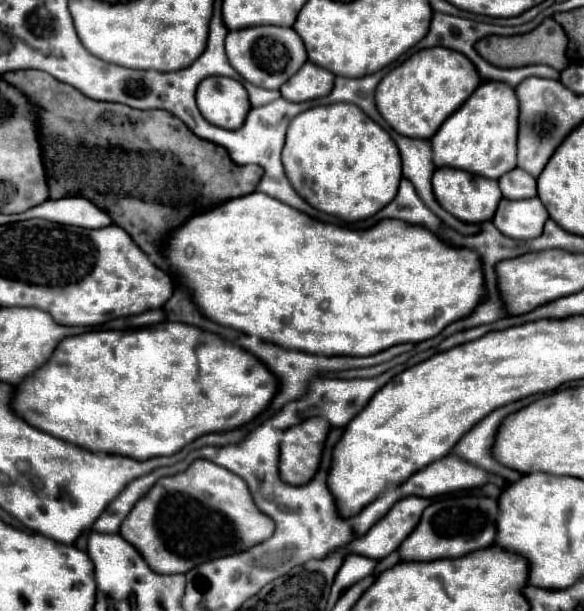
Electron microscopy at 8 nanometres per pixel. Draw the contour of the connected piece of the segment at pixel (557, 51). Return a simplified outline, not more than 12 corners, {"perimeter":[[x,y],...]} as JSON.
{"perimeter":[[545,19],[513,37],[485,37],[475,51],[491,65],[567,67],[567,37]]}

